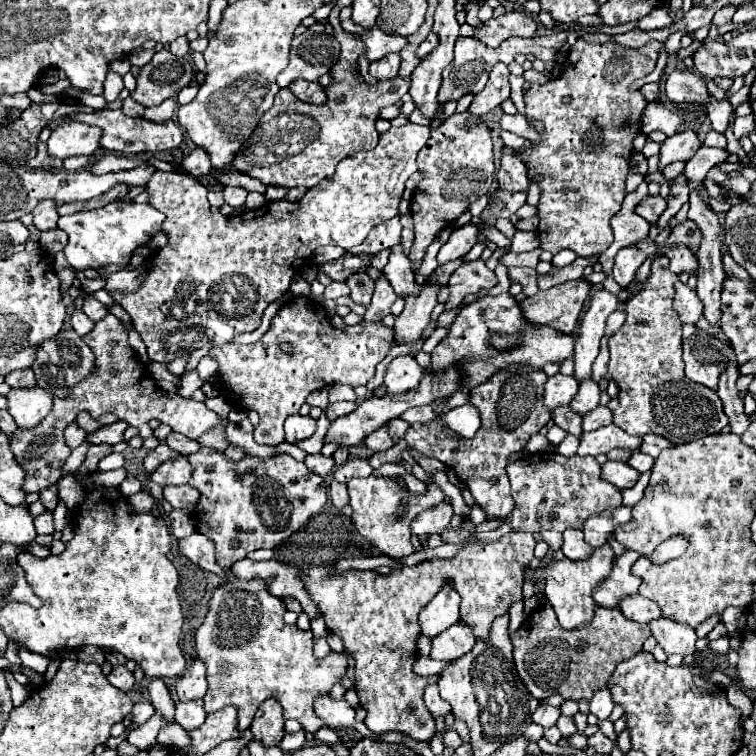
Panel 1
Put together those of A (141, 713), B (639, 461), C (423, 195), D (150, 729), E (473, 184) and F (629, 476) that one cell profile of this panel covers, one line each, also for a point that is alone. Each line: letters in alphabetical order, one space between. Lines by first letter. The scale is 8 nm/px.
A
B
C E
D
F

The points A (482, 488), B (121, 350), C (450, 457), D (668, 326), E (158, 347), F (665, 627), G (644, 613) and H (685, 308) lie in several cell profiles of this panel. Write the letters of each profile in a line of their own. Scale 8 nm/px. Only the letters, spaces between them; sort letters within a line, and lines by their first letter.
A C
B
D
E
F
G
H

